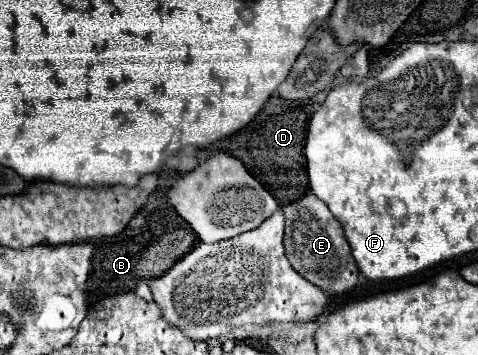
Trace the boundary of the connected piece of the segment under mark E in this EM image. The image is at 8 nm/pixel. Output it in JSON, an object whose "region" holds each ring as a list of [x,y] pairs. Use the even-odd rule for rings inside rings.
{"region":[[[309,194],[309,196],[303,196],[303,198],[287,204],[283,210],[287,216],[287,222],[285,222],[285,256],[287,256],[289,264],[291,266],[293,264],[309,264],[307,272],[299,268],[299,274],[303,278],[307,278],[311,284],[319,286],[329,296],[349,292],[359,282],[359,270],[357,270],[357,264],[351,256],[351,248],[343,236],[341,224],[329,212],[327,204],[321,202],[317,196]]]}

